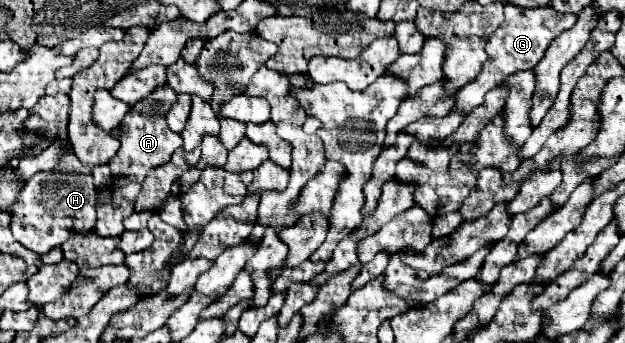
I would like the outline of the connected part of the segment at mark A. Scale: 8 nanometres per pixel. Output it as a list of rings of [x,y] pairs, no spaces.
[[[164,86],[152,92],[148,100],[132,106],[124,122],[120,124],[124,130],[124,138],[120,138],[120,148],[112,158],[112,162],[108,162],[108,168],[114,178],[130,178],[134,182],[142,182],[152,168],[166,164],[172,158],[172,154],[182,146],[180,134],[168,130],[168,124],[164,118],[166,112],[172,108],[174,100],[176,100],[174,90],[170,86]]]

